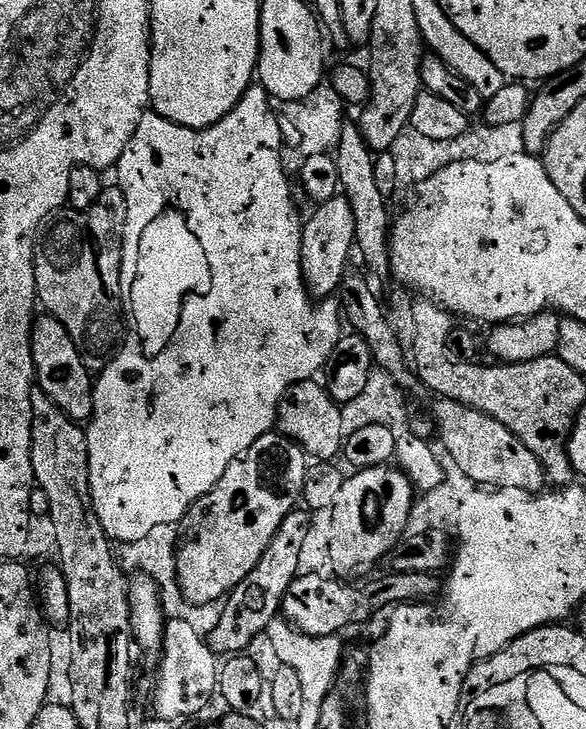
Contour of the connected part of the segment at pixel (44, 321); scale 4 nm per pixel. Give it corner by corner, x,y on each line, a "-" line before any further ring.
41,315
32,325
32,361
36,367
35,379
39,391
45,392
70,419
77,422
91,421
94,410
93,373
78,350
76,340
70,338
66,326
62,326
62,322
53,316

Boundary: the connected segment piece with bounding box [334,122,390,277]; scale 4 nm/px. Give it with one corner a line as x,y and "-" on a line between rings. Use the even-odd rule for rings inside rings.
345,123
336,143
334,155
338,166
341,193
350,202
350,210
354,210
356,219
355,251
358,256
360,252
361,258
368,263
367,271
373,277
374,275
387,277
390,272
390,215
388,216
390,200
383,197
378,190
374,153
355,123

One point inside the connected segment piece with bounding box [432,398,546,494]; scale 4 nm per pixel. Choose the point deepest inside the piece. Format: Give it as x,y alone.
484,451

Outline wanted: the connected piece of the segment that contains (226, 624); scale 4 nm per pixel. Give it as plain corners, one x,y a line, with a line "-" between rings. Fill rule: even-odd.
294,510
278,526
278,534
266,546
258,566
238,582
234,591
228,593
223,601
218,622
207,633
206,639
212,651
221,657
228,658
233,654
247,653
248,647
256,639
267,633
270,622
277,619
284,603
286,590
290,590
290,582
301,575
300,559
304,556
304,547
308,544
308,535
312,532
312,520
304,510

